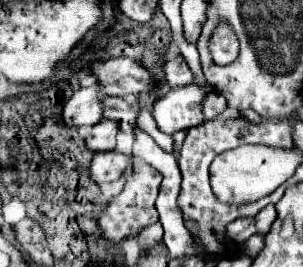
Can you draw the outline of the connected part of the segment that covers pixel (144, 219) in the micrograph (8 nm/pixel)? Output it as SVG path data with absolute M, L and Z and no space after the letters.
M139 163L139 165L131 167L125 189L117 197L113 197L113 201L103 209L103 215L99 219L99 229L103 231L103 237L113 243L119 243L125 237L129 237L131 231L157 223L159 215L155 211L155 199L159 193L159 185L161 185L161 173L155 171L151 165Z

